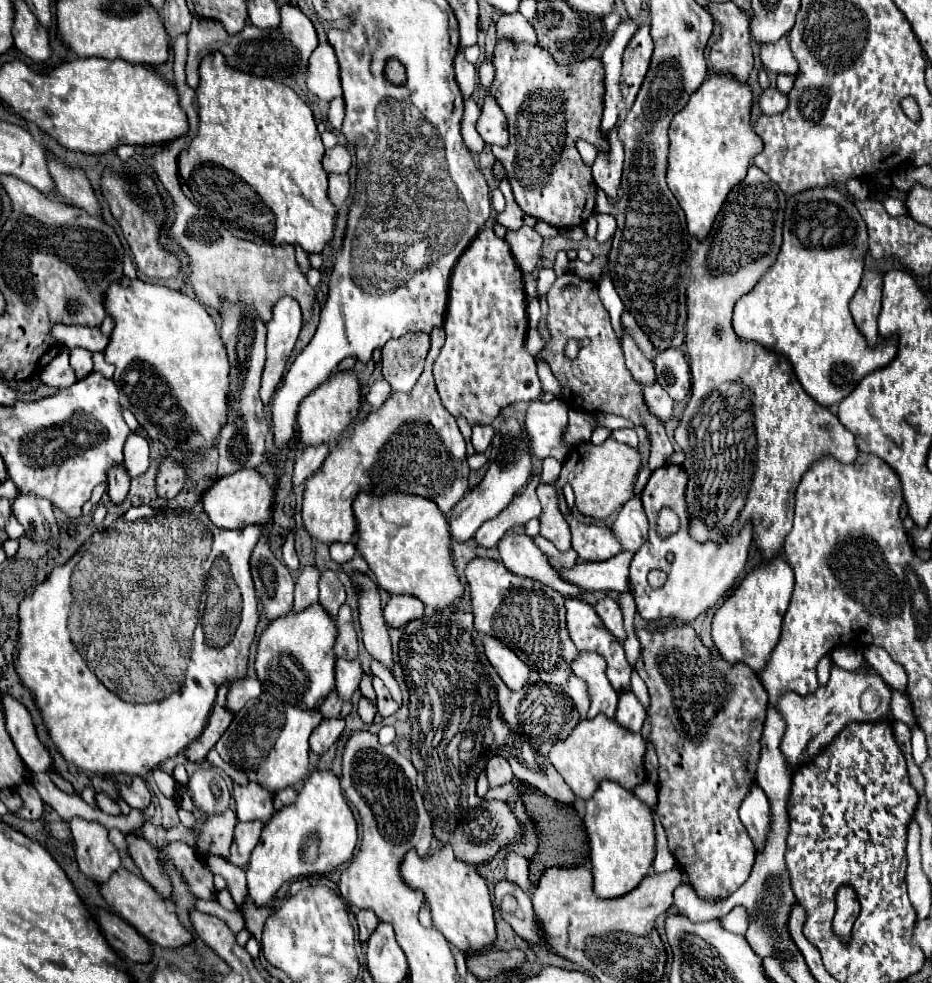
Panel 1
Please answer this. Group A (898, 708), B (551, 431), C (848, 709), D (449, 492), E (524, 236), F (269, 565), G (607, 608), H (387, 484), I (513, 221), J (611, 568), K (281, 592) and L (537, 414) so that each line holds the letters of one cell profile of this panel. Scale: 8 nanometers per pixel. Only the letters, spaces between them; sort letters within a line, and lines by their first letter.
A
B L
C
D H
E
F K
G
I
J

